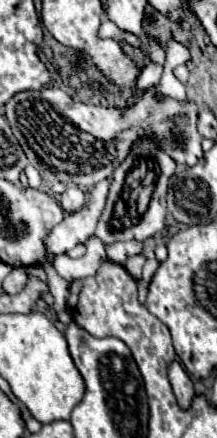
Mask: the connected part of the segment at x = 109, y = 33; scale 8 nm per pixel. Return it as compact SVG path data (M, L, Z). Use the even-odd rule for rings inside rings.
M106 18L102 20L102 26L100 26L98 34L100 34L100 38L114 38L114 40L124 40L124 42L128 42L128 44L132 44L132 46L138 46L138 44L140 44L138 36L132 36L132 34L128 34L128 32L120 32L120 28L118 28L114 22L106 20Z

